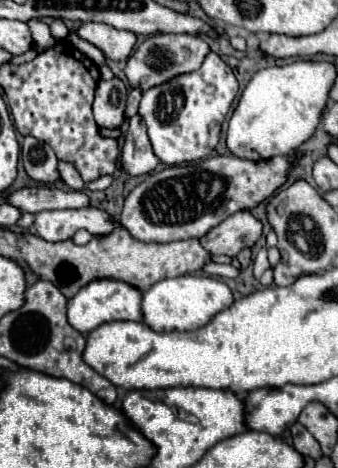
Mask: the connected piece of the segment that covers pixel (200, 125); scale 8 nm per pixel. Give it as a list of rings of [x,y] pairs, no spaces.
[[[211,52],[199,70],[177,76],[145,92],[139,104],[139,116],[147,126],[155,156],[167,166],[207,158],[219,142],[221,124],[237,96],[237,88],[239,84],[233,70],[219,54]]]

